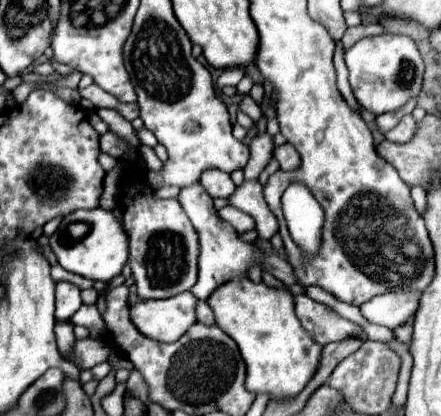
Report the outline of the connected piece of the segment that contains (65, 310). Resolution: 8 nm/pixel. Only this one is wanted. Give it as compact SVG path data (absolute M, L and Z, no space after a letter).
M58 282L56 284L56 320L70 320L80 306L82 306L80 288L68 282Z

